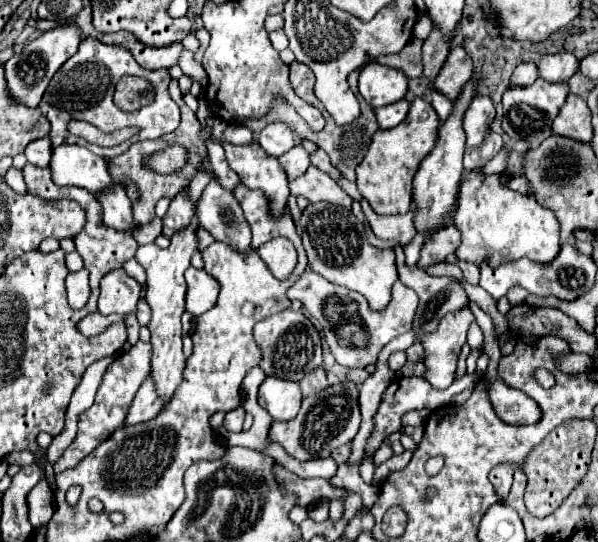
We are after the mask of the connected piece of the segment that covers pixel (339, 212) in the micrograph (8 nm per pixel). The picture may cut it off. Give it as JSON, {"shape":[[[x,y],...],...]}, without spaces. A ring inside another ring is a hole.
{"shape":[[[328,202],[308,204],[300,220],[300,236],[310,268],[332,284],[360,292],[374,310],[384,310],[392,300],[392,284],[398,280],[396,254],[392,248],[378,250],[364,240],[364,224],[348,210]]]}

